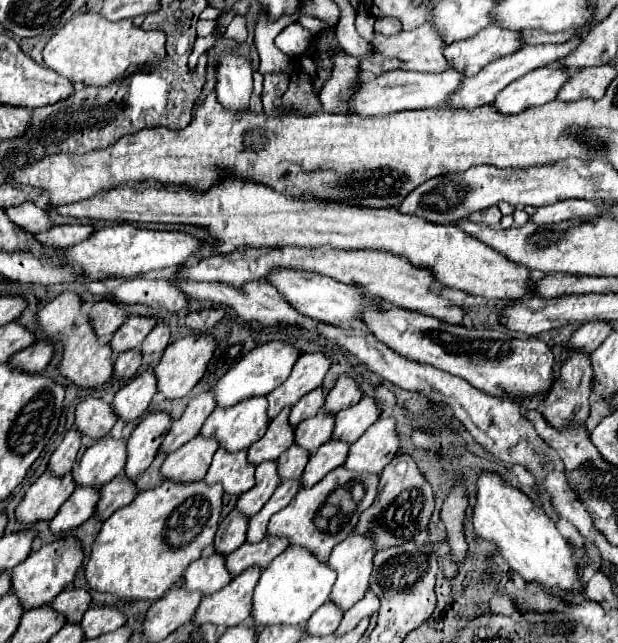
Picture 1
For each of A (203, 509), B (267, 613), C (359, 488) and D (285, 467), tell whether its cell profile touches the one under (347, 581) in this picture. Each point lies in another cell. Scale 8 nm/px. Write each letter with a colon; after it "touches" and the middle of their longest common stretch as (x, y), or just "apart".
A: apart
B: touches (335, 579)
C: touches (336, 545)
D: apart

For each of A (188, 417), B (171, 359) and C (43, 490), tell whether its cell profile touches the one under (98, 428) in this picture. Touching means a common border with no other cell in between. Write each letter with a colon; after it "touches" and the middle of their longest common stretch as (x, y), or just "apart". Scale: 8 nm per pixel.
A: apart
B: apart
C: apart

